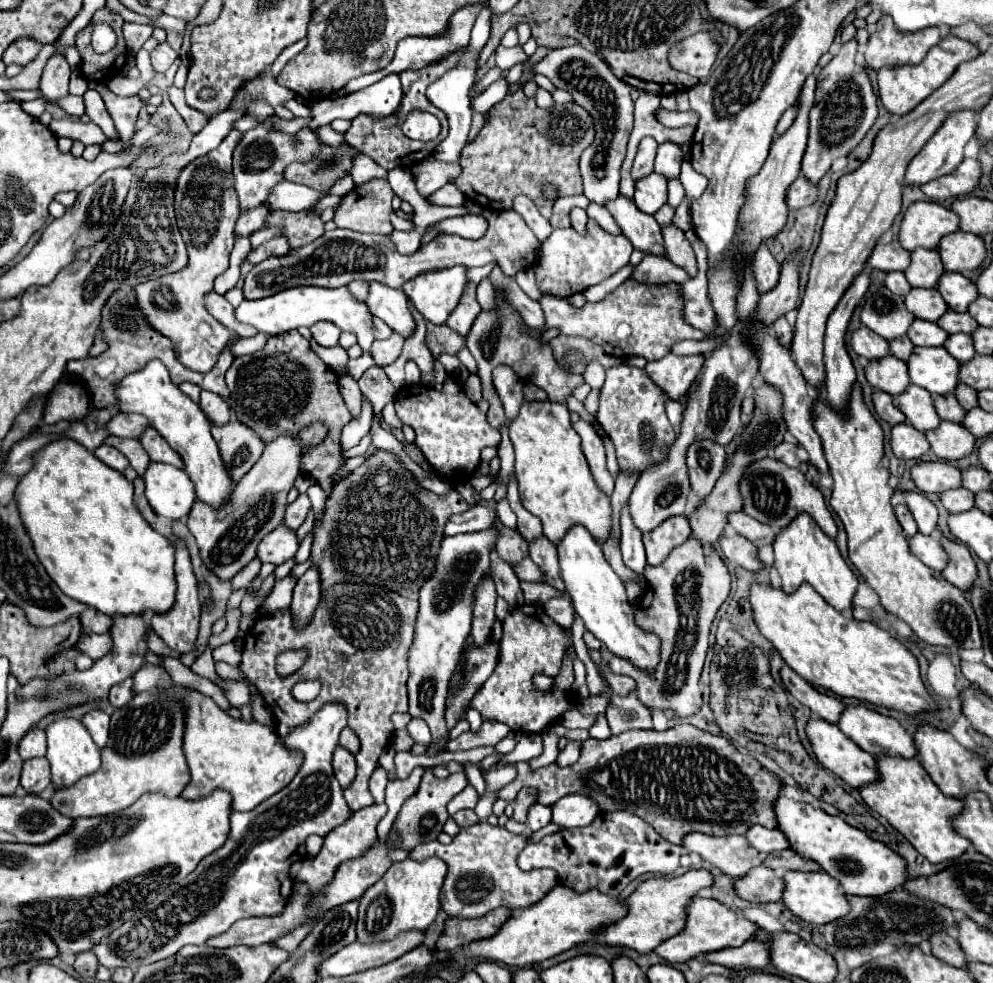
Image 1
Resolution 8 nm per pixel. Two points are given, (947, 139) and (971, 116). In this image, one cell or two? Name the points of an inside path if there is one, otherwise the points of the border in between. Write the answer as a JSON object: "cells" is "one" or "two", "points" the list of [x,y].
{"cells":"one","points":[[951,141]]}

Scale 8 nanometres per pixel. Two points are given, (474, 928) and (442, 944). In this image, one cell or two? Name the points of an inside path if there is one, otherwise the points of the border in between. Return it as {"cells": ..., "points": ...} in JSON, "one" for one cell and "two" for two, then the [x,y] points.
{"cells":"one","points":[[459,941]]}

